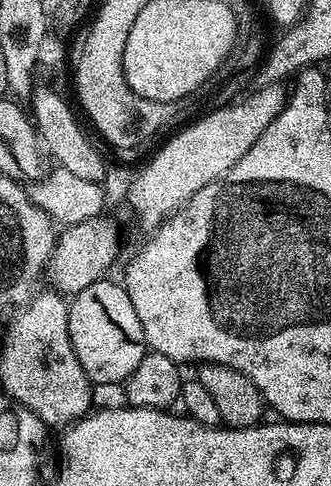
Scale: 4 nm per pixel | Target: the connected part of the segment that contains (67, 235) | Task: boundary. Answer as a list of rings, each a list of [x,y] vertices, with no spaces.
[[[99,216],[92,220],[84,220],[75,226],[67,226],[57,235],[54,250],[48,263],[48,282],[63,296],[79,294],[88,284],[96,284],[107,277],[110,265],[118,258],[118,226],[107,216]]]

